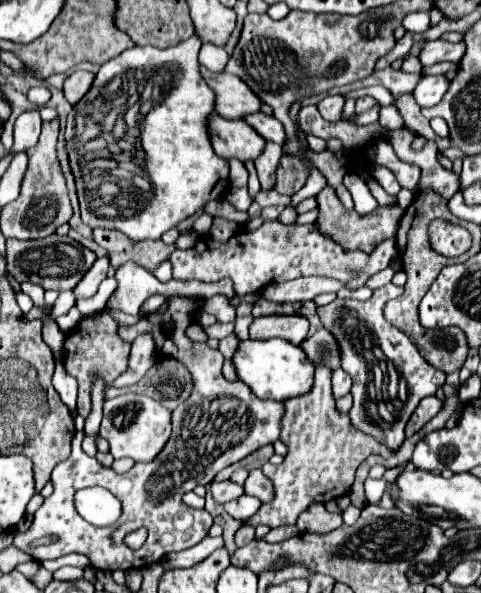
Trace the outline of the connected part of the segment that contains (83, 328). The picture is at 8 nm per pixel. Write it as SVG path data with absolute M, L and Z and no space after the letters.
M94 313L94 315L84 317L74 327L70 337L64 339L64 347L62 347L64 367L66 367L66 373L78 381L78 413L82 417L86 417L92 407L90 393L92 393L94 379L100 377L108 383L108 381L114 381L118 375L122 375L128 369L130 345L126 341L120 341L118 327L120 327L118 321L114 321L114 317L110 313Z

